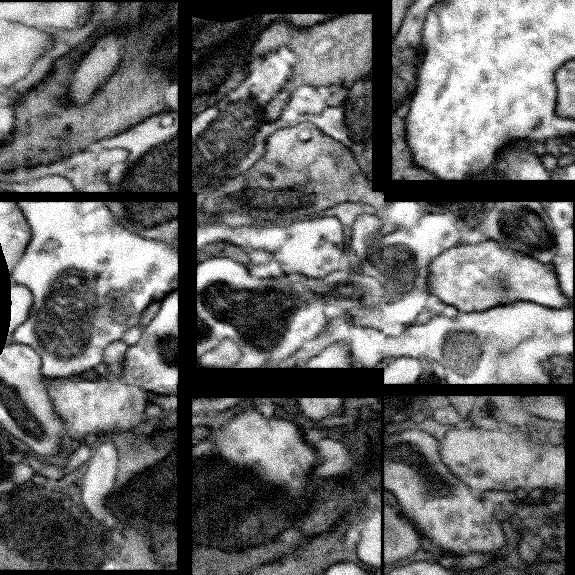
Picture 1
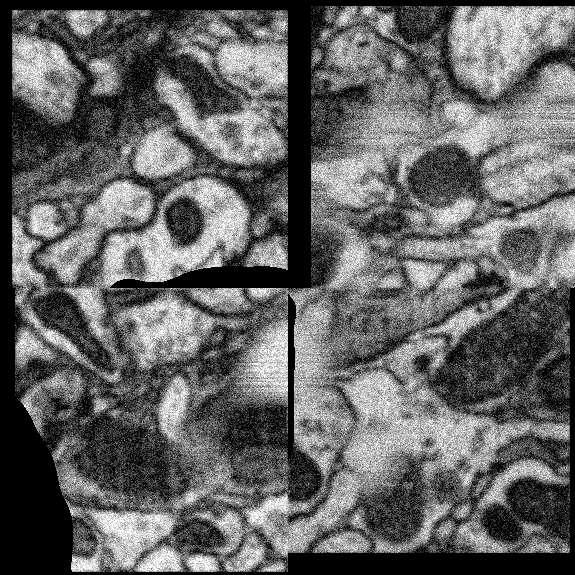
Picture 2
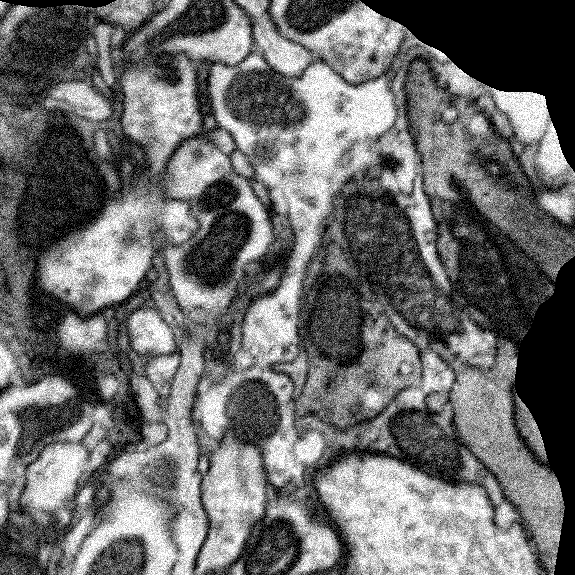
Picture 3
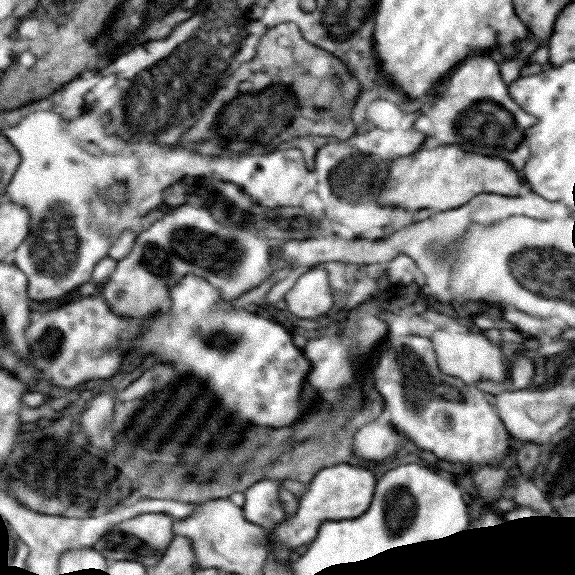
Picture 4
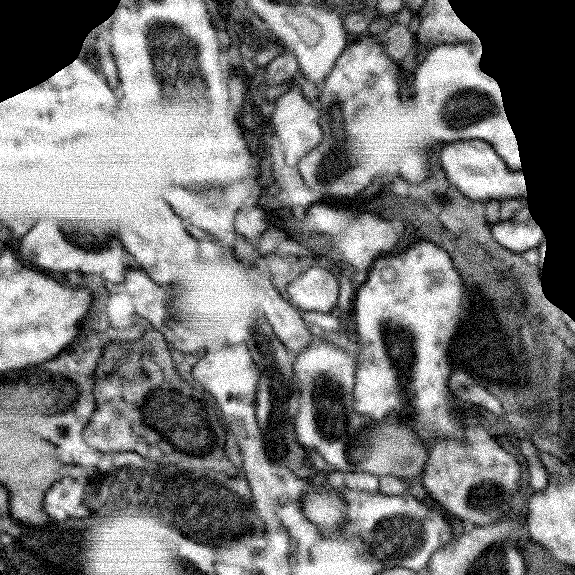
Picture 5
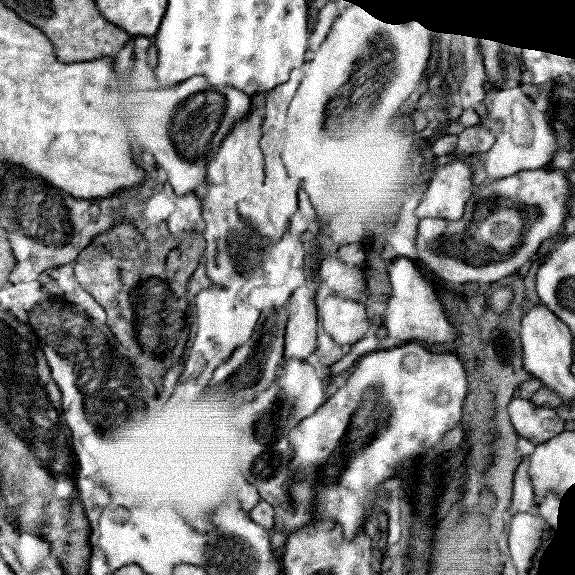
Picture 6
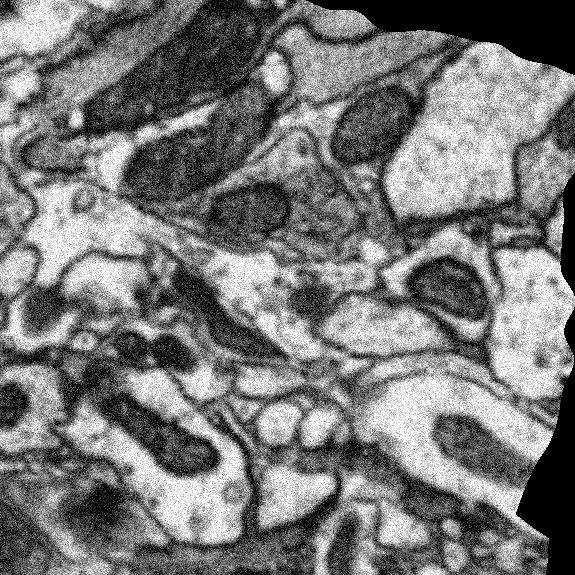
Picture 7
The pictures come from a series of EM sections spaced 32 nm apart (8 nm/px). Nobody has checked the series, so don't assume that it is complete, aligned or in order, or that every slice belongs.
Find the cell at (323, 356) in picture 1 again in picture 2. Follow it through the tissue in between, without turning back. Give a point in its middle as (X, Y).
(91, 15)

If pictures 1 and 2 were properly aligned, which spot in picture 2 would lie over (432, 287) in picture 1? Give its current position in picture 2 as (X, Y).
(486, 186)

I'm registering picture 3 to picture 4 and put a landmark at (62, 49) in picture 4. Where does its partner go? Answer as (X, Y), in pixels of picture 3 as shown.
(448, 153)

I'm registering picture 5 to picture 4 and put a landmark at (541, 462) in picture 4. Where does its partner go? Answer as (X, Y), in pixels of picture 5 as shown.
(353, 8)

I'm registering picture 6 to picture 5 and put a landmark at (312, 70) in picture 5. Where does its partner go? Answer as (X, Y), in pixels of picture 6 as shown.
(497, 162)

